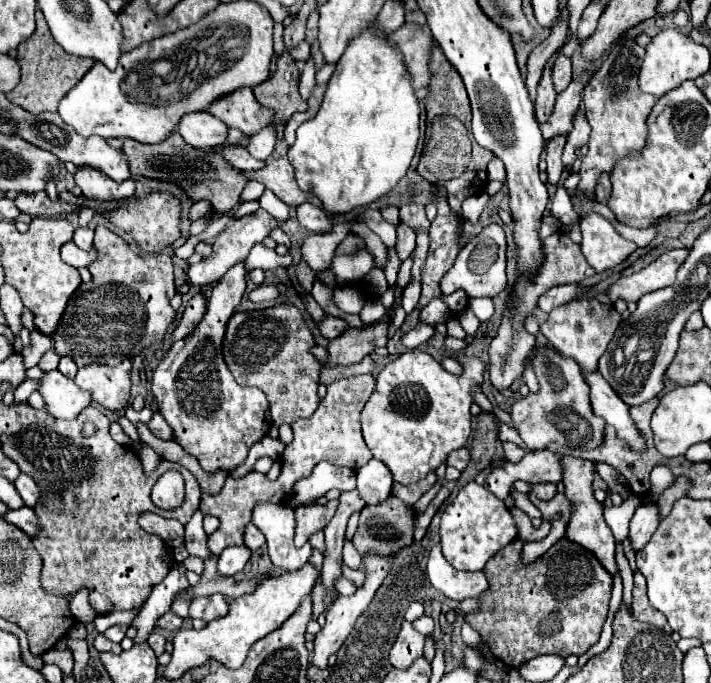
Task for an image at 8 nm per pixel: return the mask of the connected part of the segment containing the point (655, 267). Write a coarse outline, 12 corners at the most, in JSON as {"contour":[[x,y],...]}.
{"contour":[[687,248],[665,252],[647,268],[617,280],[605,294],[637,302],[673,284]]}

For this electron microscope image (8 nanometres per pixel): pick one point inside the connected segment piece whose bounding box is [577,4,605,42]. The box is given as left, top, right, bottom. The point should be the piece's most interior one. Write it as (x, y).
(588, 23)

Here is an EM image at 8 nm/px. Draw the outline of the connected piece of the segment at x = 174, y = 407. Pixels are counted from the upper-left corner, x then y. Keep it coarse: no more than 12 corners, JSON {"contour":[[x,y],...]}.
{"contour":[[237,264],[153,372],[175,440],[231,472],[271,430],[269,400],[223,358]]}

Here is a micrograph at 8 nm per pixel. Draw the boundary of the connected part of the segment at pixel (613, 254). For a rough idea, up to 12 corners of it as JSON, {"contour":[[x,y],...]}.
{"contour":[[581,218],[581,250],[595,272],[637,248],[607,218]]}

